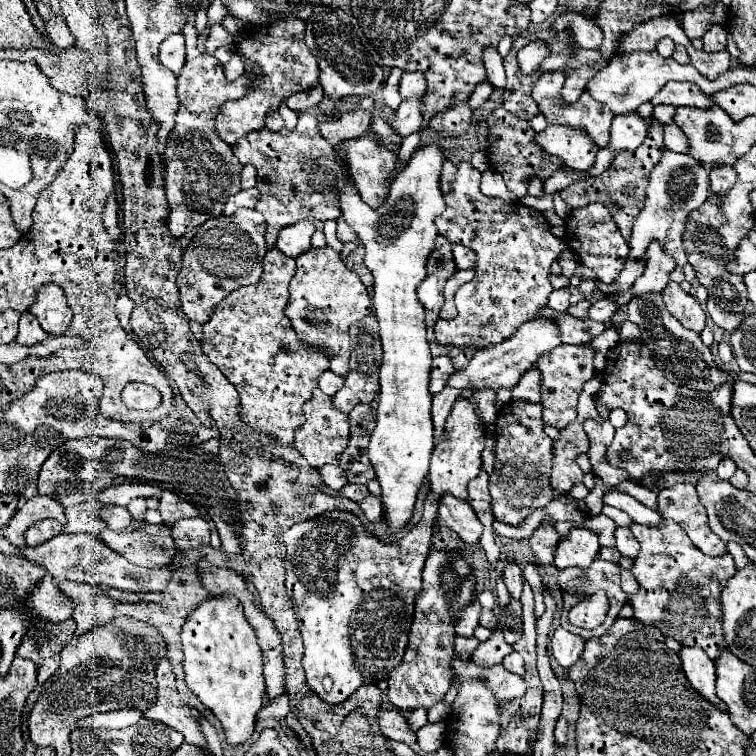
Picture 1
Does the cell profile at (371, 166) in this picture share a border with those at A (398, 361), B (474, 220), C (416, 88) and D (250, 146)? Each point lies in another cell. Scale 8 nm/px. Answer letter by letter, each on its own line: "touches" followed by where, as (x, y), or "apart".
A: touches (362, 198)
B: apart
C: apart
D: touches (338, 153)

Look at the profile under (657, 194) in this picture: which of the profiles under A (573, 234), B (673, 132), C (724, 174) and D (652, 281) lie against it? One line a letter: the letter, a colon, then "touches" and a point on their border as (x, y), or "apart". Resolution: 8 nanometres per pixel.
A: touches (622, 265)
B: touches (675, 151)
C: touches (709, 182)
D: touches (646, 258)

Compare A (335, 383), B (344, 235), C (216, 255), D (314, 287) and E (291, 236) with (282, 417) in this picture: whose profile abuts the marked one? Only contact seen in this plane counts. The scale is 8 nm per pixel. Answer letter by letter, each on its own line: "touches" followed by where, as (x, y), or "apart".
A: touches (319, 375)
B: apart
C: touches (237, 288)
D: touches (292, 324)
E: touches (284, 253)

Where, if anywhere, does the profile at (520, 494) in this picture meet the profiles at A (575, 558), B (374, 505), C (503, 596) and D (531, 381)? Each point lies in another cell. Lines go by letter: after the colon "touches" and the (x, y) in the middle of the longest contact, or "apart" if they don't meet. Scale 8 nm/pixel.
A: apart
B: apart
C: apart
D: touches (526, 401)

